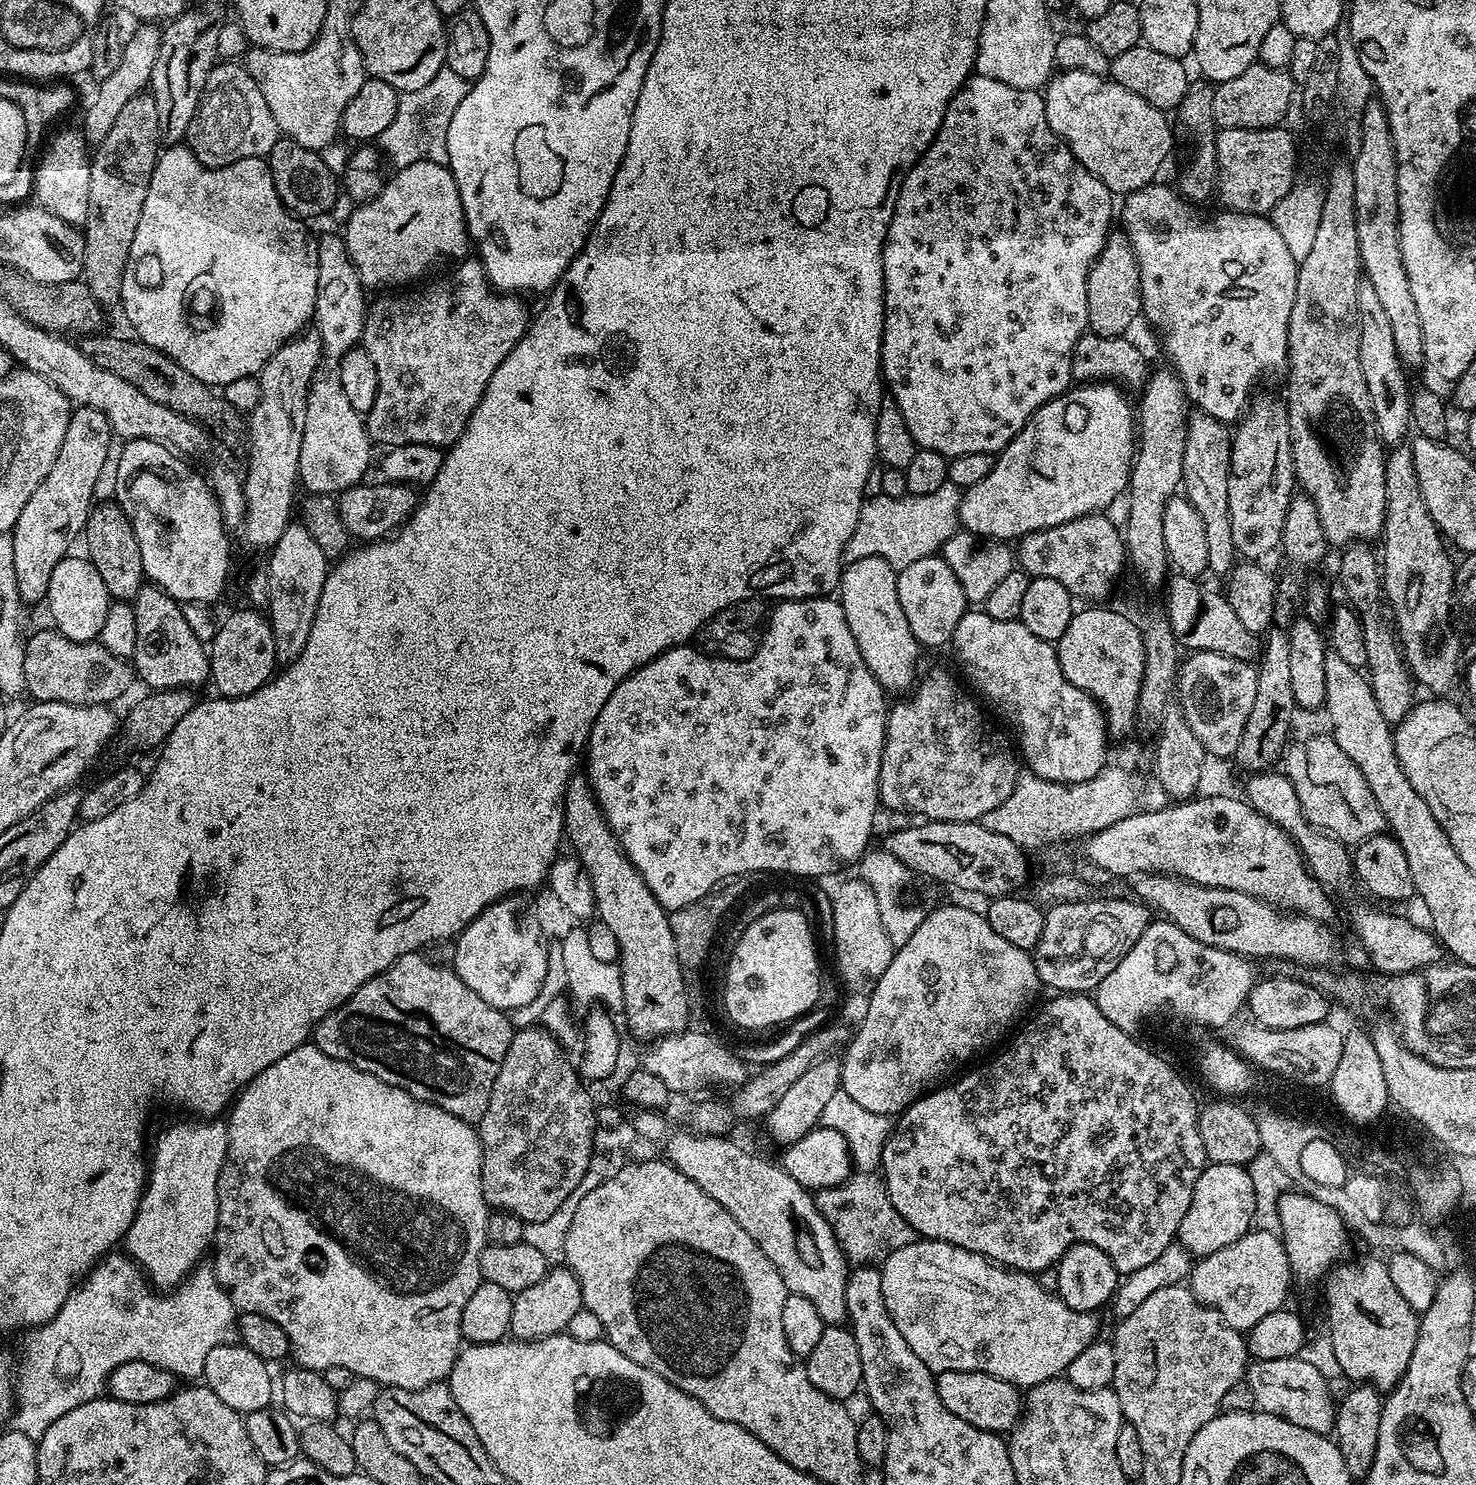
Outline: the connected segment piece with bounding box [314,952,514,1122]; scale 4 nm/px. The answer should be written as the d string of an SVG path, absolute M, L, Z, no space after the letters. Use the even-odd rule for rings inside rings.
M411 952L394 961L382 974L367 980L341 1008L335 1008L330 1014L326 1014L326 1018L318 1021L314 1029L314 1043L318 1050L322 1050L322 1054L330 1054L330 1058L338 1058L342 1062L353 1064L358 1070L374 1074L382 1078L382 1082L398 1086L414 1098L430 1102L458 1118L478 1122L482 1114L486 1114L486 1106L490 1106L494 1078L498 1078L498 1070L502 1070L502 1062L506 1058L506 1052L510 1050L514 1025L508 1021L508 1016L509 1013L505 1009L490 1006L490 1002L482 1002L482 998L478 998L478 994L474 994L474 990L470 990L470 986L466 986L466 982L462 982L462 978L458 978L458 974L451 967L435 965L428 961L424 954Z

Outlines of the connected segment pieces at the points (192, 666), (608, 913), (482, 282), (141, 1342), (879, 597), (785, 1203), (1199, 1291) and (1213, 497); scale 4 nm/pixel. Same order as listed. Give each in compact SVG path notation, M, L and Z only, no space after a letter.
M145 586L136 595L132 604L134 618L138 622L138 646L131 656L134 672L149 685L152 690L162 688L199 689L199 684L207 685L210 680L208 671L209 653L206 645L194 638L186 622L181 601L155 586Z
M584 774L573 775L571 782L567 788L564 789L564 835L567 843L572 843L576 847L574 856L579 860L582 867L585 869L587 874L591 877L593 886L593 898L595 900L595 915L604 923L606 926L610 926L610 931L614 933L614 938L618 938L620 943L620 973L622 974L622 994L624 995L624 1006L622 1009L622 1015L628 1019L628 1028L636 1036L645 1036L645 1041L652 1042L659 1037L669 1036L672 1033L680 1033L689 1027L688 1012L690 1013L690 996L686 991L686 985L684 983L684 974L680 968L678 962L678 954L674 950L674 934L670 930L670 922L668 921L669 913L666 909L660 905L658 898L650 890L650 886L646 886L646 882L642 878L642 874L637 870L635 866L630 862L630 858L626 855L623 848L620 847L616 836L612 832L612 828L606 822L604 812L600 808L599 802L596 800L596 795L592 792L592 785L588 783L588 777Z
M464 258L459 261L460 264L453 270L452 276L444 276L441 280L436 280L433 284L428 284L425 288L420 288L417 292L408 292L405 296L396 296L400 294L384 294L381 300L376 300L367 305L367 316L364 322L364 334L362 347L370 354L370 359L374 362L374 370L378 370L378 394L374 398L374 406L366 413L366 423L369 438L373 445L388 444L389 449L407 444L425 444L434 446L441 450L447 450L455 444L459 436L466 430L468 419L474 414L478 402L484 397L486 386L498 366L514 350L517 342L524 337L530 323L530 311L523 304L521 297L516 294L501 294L496 291L488 282L488 275L484 272L484 265L476 258Z
M113 1250L107 1256L103 1256L95 1264L95 1266L86 1273L79 1281L78 1286L73 1287L72 1293L66 1298L66 1302L58 1310L58 1314L54 1314L54 1318L50 1322L41 1324L39 1328L31 1329L28 1345L24 1348L24 1357L19 1357L18 1367L15 1369L14 1376L14 1415L10 1421L11 1427L15 1431L26 1434L30 1439L39 1441L42 1434L46 1434L46 1430L54 1422L58 1422L58 1418L62 1418L62 1414L70 1414L70 1410L74 1410L74 1406L82 1406L91 1400L101 1399L105 1395L108 1375L112 1373L118 1366L122 1366L122 1362L130 1362L131 1360L141 1360L142 1362L150 1362L159 1368L167 1368L173 1376L183 1378L185 1381L192 1382L195 1378L203 1377L204 1367L206 1366L206 1358L210 1355L210 1350L214 1350L214 1346L222 1346L223 1344L235 1344L238 1340L238 1309L232 1303L232 1299L228 1296L228 1291L221 1286L216 1277L216 1271L212 1269L211 1263L201 1262L197 1264L194 1271L189 1274L186 1279L180 1283L180 1287L171 1289L170 1294L163 1291L154 1291L151 1283L146 1279L143 1272L140 1271L140 1265L132 1259L131 1256L120 1250Z
M862 558L851 561L840 573L838 599L846 614L850 634L858 642L858 650L874 678L885 693L904 694L917 683L916 663L920 660L922 646L906 622L902 602L898 602L896 589L897 569L891 568L882 558Z
M695 1130L672 1132L664 1140L664 1152L669 1164L674 1165L686 1178L693 1180L714 1202L721 1204L736 1219L738 1226L758 1242L762 1254L782 1274L782 1282L793 1296L810 1298L814 1310L823 1318L825 1325L840 1326L847 1321L846 1282L850 1271L850 1261L844 1255L836 1240L834 1230L818 1210L813 1193L804 1188L787 1173L779 1163L771 1164L752 1152L747 1152L740 1144L728 1140L727 1135L709 1136Z
M1247 1232L1238 1242L1214 1250L1214 1254L1195 1261L1190 1287L1194 1298L1207 1308L1218 1310L1234 1331L1244 1334L1266 1314L1274 1314L1285 1307L1288 1284L1293 1283L1292 1271L1283 1239L1274 1232Z
M1202 411L1189 415L1186 454L1182 462L1184 475L1182 492L1194 506L1194 510L1198 510L1198 514L1202 517L1202 524L1206 526L1206 543L1210 546L1208 572L1220 578L1227 577L1238 560L1234 534L1230 526L1230 494L1228 493L1232 438L1233 433L1225 421L1215 420Z

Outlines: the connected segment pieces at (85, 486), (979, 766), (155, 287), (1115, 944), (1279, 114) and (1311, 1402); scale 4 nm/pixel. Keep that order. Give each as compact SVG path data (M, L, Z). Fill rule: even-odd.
M73 407L72 417L66 426L66 438L62 438L62 446L58 449L58 458L54 458L54 466L38 482L38 490L30 494L30 499L26 506L22 506L22 514L18 514L18 522L12 527L11 538L14 546L14 572L20 591L20 599L25 605L32 606L45 599L48 594L48 583L50 574L54 574L54 566L62 557L69 555L73 551L72 543L81 539L84 527L88 521L88 515L94 507L92 495L96 492L96 483L100 480L100 475L104 472L104 467L109 467L108 451L112 448L114 433L106 414L102 410L93 408Z
M932 668L928 673L919 677L918 683L900 700L897 704L893 703L888 710L888 725L884 731L884 749L882 750L882 766L878 770L878 790L880 791L880 804L883 807L893 808L896 812L913 812L914 815L920 816L925 821L941 820L942 822L980 822L986 814L990 814L990 810L994 810L994 806L1002 806L1002 802L1006 802L1006 798L1010 798L1010 794L1016 785L1016 778L1020 775L1021 765L1016 765L1018 761L1018 752L1014 747L1013 741L1008 740L999 732L998 729L992 728L990 721L984 717L985 709L979 703L968 697L969 689L963 683L959 684L950 673L944 668Z
M168 146L156 157L156 165L150 178L150 190L146 190L146 202L142 202L142 215L138 218L138 231L130 242L130 254L124 267L120 304L124 316L132 323L135 335L156 351L168 355L196 379L209 386L223 386L238 378L256 376L270 362L272 355L287 340L293 340L309 327L315 314L315 296L318 294L317 237L308 233L303 219L292 215L274 190L267 159L255 156L235 160L230 166L207 168L187 146Z
M1091 898L1053 904L1044 913L1042 938L1038 938L1035 948L1030 955L1036 964L1038 978L1045 989L1056 988L1060 994L1088 994L1118 966L1118 962L1142 938L1150 923L1150 909L1135 898L1128 900L1091 900Z
M1262 63L1251 64L1246 70L1242 70L1242 74L1238 74L1238 78L1230 78L1230 82L1222 82L1214 87L1214 122L1216 123L1217 129L1222 128L1275 128L1283 125L1284 115L1288 112L1288 107L1294 104L1294 96L1292 100L1292 87L1294 87L1294 81L1292 79L1292 73L1283 68L1271 68Z
M1300 1356L1252 1360L1246 1369L1246 1383L1254 1390L1254 1402L1259 1411L1280 1416L1302 1430L1328 1436L1336 1427L1334 1393L1328 1388L1328 1380L1310 1361Z

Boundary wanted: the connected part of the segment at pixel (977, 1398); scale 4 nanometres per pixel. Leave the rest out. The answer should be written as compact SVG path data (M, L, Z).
M946 1370L935 1373L938 1398L950 1414L958 1414L962 1422L970 1422L970 1426L978 1426L983 1432L997 1434L1011 1433L1020 1418L1022 1411L1022 1392L1010 1382L1002 1382L1002 1378L994 1378L985 1372L970 1370Z

